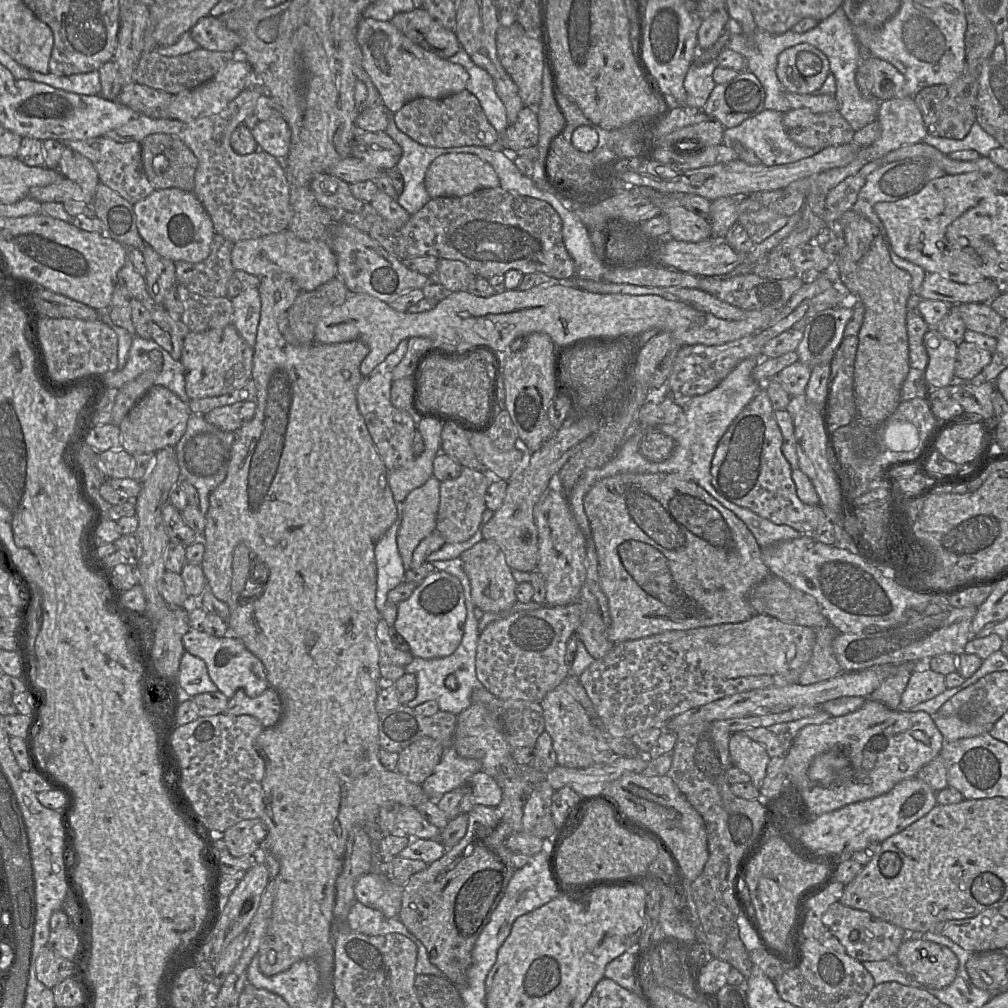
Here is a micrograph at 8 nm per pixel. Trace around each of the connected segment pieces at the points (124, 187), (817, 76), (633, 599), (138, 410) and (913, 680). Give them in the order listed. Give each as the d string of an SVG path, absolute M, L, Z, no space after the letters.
M106 136L61 142L64 146L88 158L97 171L99 182L110 187L132 205L146 198L155 190L143 169L141 143L137 141L119 143Z
M800 43L778 56L776 74L789 93L813 94L830 74L828 58L816 47Z
M620 473L597 481L584 497L583 506L597 552L601 589L609 603L611 625L608 629L608 639L612 643L638 640L668 631L740 623L758 614L749 604L749 594L771 574L762 559L761 547L741 519L722 506L694 481L686 480L679 474L671 473Z
M154 385L120 423L122 448L132 456L174 447L184 435L191 415L189 405L161 385Z
M931 669L914 671L905 688L899 709L908 709L928 701L947 689L945 675Z

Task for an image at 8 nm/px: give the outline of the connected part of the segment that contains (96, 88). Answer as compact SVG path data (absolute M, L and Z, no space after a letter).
M31 71L30 79L39 83L50 85L57 89L82 95L99 95L101 83L99 71L73 74L70 76L58 76L52 73L43 74Z

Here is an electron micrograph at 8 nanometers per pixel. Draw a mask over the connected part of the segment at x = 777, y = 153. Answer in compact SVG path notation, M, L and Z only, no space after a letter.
M764 109L759 114L744 120L740 125L724 129L723 144L733 146L733 142L739 142L750 149L756 157L766 166L789 164L801 159L813 156L820 149L799 146L794 143L786 133L783 122L783 113Z

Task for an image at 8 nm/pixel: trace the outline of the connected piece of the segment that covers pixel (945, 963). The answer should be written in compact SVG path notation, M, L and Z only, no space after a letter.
M908 935L893 960L914 981L933 989L949 986L958 972L958 958L952 950L918 936Z

